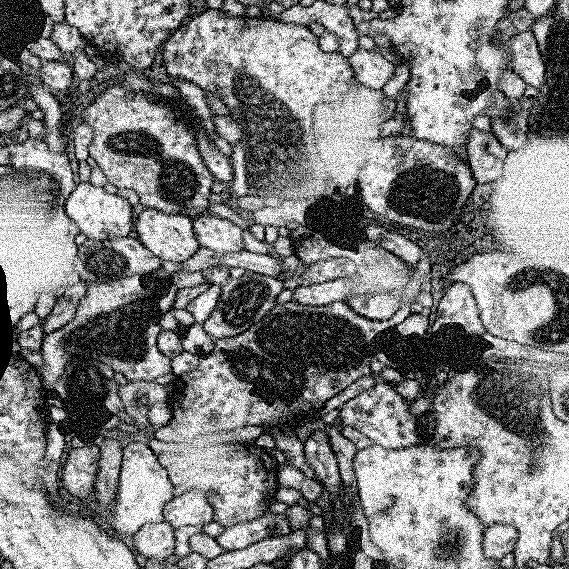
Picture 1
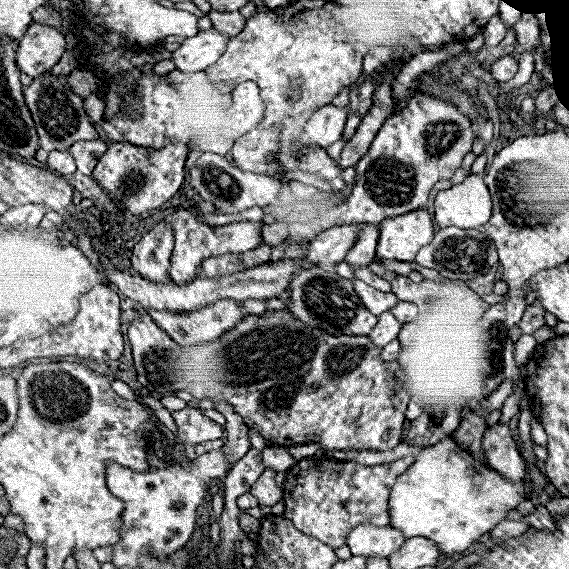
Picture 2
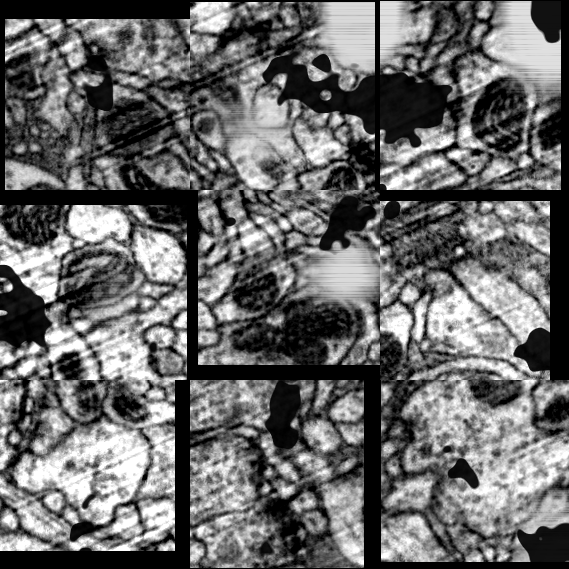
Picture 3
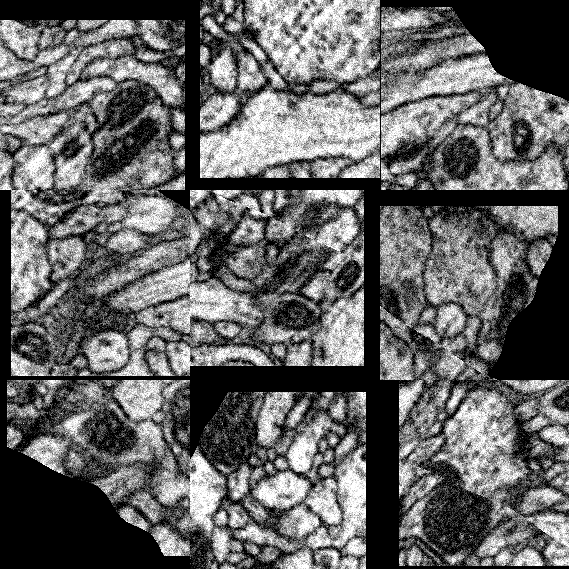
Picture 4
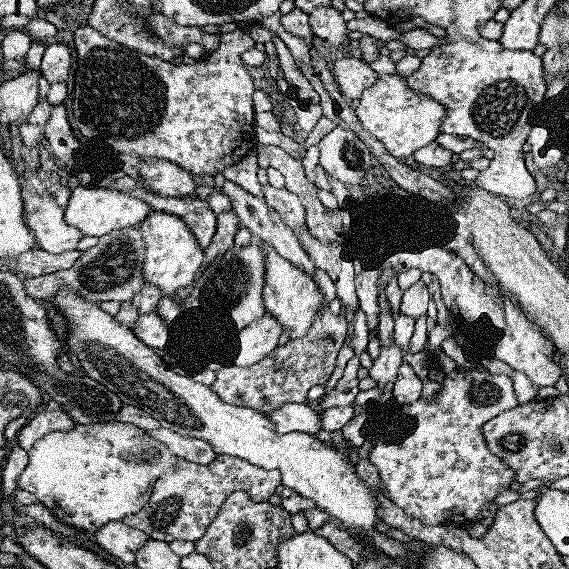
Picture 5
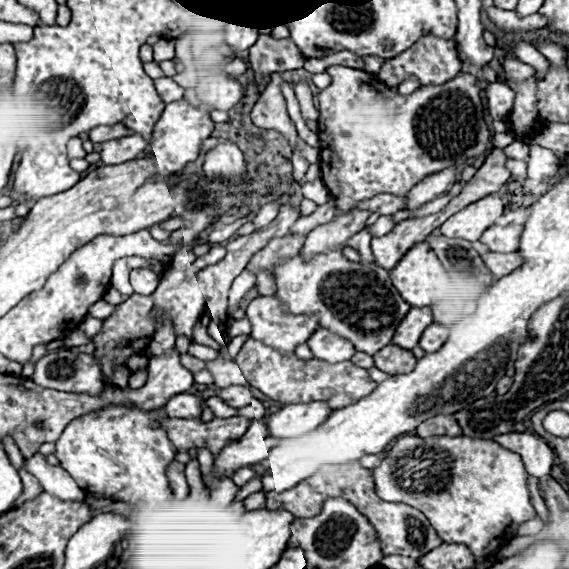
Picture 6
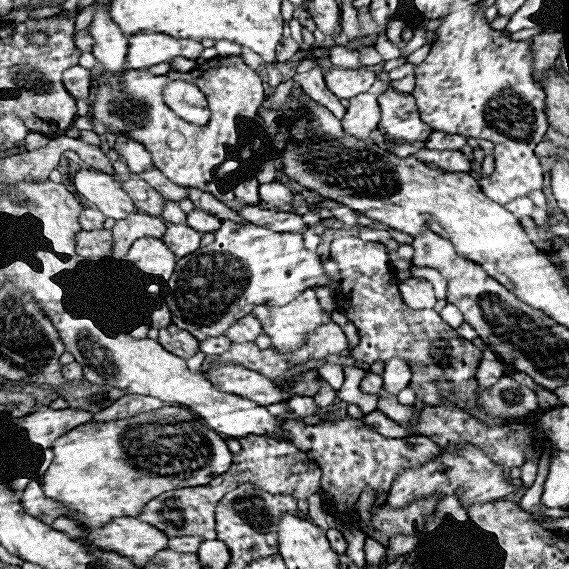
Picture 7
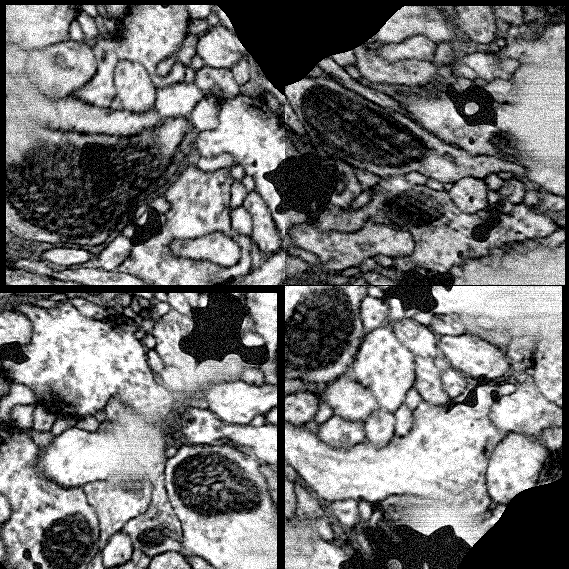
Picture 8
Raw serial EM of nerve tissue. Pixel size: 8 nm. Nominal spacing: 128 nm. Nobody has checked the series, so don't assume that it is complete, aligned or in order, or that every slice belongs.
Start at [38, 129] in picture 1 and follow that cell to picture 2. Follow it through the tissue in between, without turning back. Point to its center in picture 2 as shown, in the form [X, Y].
[544, 103]

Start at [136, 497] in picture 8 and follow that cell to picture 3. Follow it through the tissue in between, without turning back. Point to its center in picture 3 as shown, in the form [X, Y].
[241, 547]

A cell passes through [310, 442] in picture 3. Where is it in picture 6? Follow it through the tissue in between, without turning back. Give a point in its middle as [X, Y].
[288, 422]

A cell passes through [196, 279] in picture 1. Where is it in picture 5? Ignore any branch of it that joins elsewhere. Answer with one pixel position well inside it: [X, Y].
[203, 222]

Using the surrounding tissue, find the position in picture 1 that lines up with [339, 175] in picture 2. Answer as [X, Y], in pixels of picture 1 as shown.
[226, 185]

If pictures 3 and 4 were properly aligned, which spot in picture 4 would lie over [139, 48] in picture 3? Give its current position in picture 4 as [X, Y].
[403, 476]

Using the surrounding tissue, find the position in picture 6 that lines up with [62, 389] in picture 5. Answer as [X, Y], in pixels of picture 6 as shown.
[509, 411]

